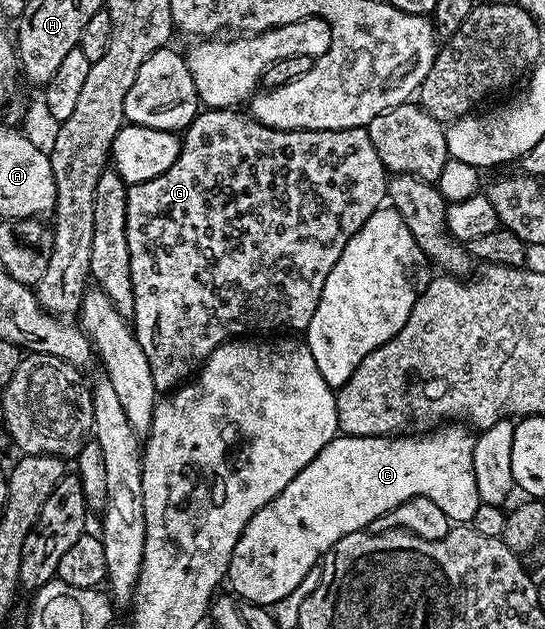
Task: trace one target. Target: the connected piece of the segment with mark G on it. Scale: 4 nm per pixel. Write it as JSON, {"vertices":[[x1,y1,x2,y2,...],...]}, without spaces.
{"vertices":[[206,108,204,111,198,112,189,126,183,131,183,140,181,142,181,150,175,159,175,163,171,163,171,167,167,167,167,171,163,171,163,175,159,175,155,179,147,179,138,185,128,186,127,197,127,251,131,251,131,283,135,291,135,307,133,308,133,316,131,324,133,332,137,334,137,342,139,347,143,347,143,355,147,355,147,363,151,367,151,379,155,383,158,391,172,391,182,383,188,382,204,365,208,357,214,356,220,350,222,343,230,339,236,338,236,333,245,333,248,329,277,329,273,331,285,331,281,329,297,329,304,331,311,323,311,315,315,315,315,307,319,307,319,299,323,295,323,283,327,283,327,275,331,275,331,267,335,267,335,263,339,263,339,255,343,255,343,247,347,247,347,243,351,239,351,235,355,235,355,231,359,231,359,227,363,227,363,223,367,223,367,219,371,219,371,215,376,209,382,208,386,204,386,182,387,170,385,164,379,159,379,155,375,151,375,147,369,138,368,128,364,129,272,129,263,123,259,123,255,118,246,115,244,112,238,111,236,108,231,109,211,109]]}

